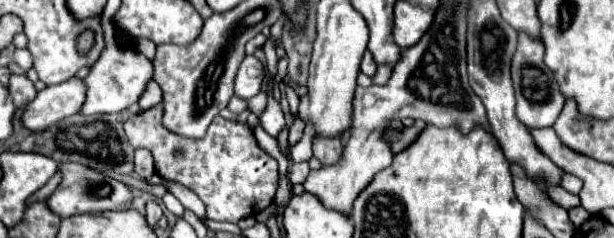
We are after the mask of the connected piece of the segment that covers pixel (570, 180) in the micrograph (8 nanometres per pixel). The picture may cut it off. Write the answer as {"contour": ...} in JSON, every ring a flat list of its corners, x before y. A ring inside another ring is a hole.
{"contour":[[563,174,563,176,561,176,561,186,563,186,567,192,579,194,579,190,581,190,583,182,581,182,581,178,577,178,577,176,571,176,571,174]]}

